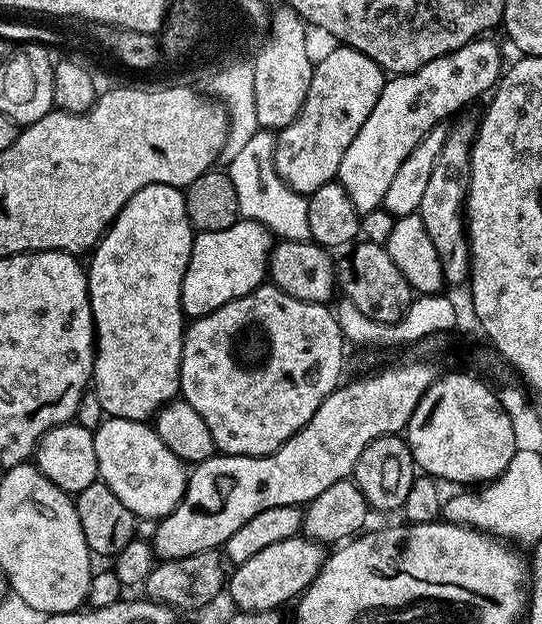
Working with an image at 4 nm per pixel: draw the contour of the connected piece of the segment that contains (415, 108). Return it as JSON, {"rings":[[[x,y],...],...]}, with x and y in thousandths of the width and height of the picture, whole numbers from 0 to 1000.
{"rings":[[[887,59],[852,72],[852,79],[838,79],[838,85],[823,85],[779,104],[779,111],[764,117],[723,120],[710,131],[690,175],[670,196],[661,216],[646,228],[646,236],[631,250],[624,292],[644,311],[653,335],[673,341],[707,333],[712,303],[720,303],[720,290],[734,279],[734,264],[742,264],[742,258],[756,252],[756,239],[764,239],[764,232],[771,232],[771,226],[779,226],[779,220],[786,220],[786,213],[793,213],[801,200],[819,197],[830,184],[852,176],[862,165],[875,163],[884,152],[899,154],[921,135],[932,107],[934,99],[930,101],[930,88],[923,83],[921,72],[908,59]]]}

